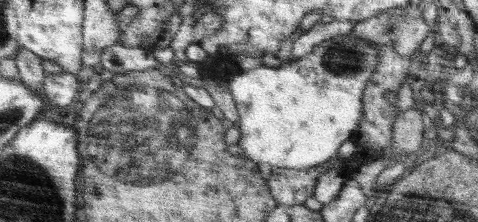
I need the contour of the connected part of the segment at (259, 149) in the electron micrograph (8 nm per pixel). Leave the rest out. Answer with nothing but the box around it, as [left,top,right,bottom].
[228,33,379,169]

